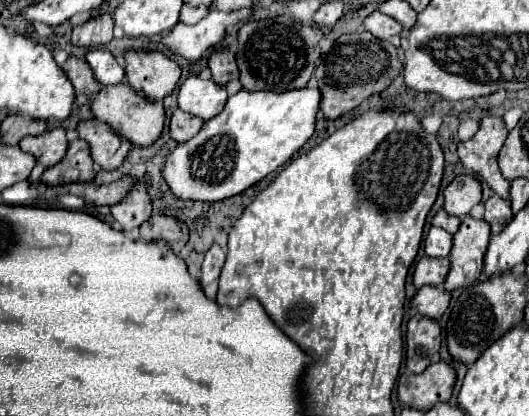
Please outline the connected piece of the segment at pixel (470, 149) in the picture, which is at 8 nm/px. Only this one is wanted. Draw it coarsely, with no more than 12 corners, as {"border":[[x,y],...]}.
{"border":[[486,116],[458,144],[464,168],[500,198],[510,198],[496,156],[506,140],[502,118]]}

